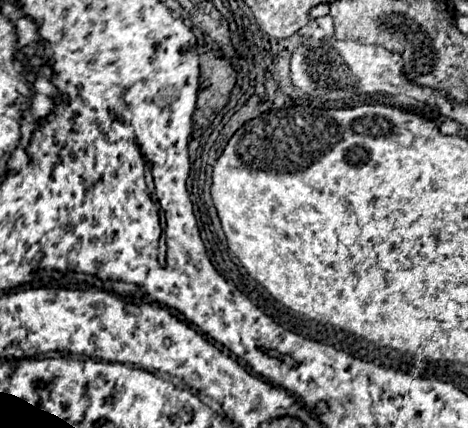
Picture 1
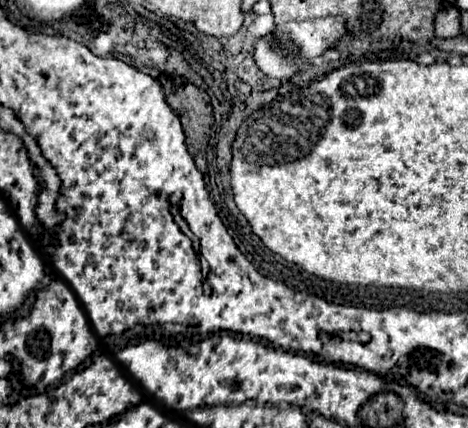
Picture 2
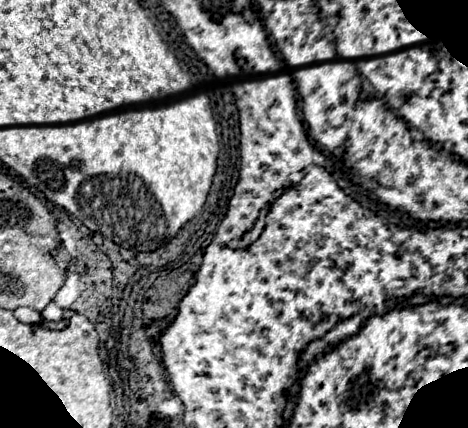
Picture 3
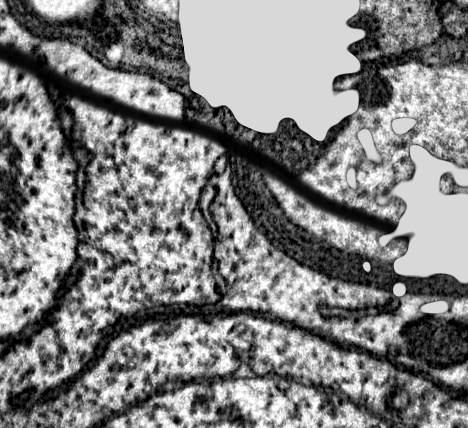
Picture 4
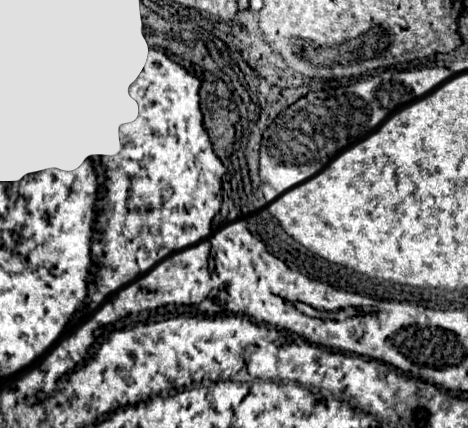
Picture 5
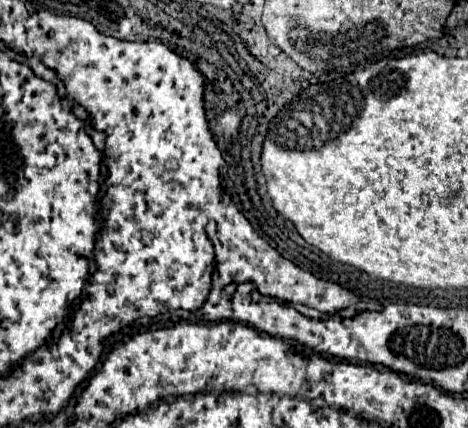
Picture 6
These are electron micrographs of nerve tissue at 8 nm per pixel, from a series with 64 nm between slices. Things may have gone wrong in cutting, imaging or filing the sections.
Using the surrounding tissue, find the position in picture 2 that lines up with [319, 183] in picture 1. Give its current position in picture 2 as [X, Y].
[323, 160]

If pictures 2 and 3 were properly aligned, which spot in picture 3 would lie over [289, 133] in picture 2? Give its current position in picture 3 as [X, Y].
[126, 207]

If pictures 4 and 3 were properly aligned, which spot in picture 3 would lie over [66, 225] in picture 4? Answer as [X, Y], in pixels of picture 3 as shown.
[358, 325]

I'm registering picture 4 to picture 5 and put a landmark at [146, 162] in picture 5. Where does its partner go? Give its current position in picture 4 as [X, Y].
[142, 144]

